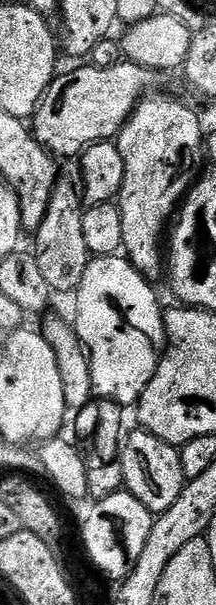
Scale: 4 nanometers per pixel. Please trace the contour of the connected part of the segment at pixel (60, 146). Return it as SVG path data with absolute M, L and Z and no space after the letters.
M129 60L120 61L112 68L100 68L93 64L79 66L82 66L79 70L74 70L71 74L64 75L63 78L62 75L55 77L54 83L42 97L38 111L32 119L35 140L54 156L63 154L66 158L77 159L92 144L117 139L124 124L134 115L134 109L138 107L143 98L153 91L150 89L157 84L160 78L159 71L138 66Z

